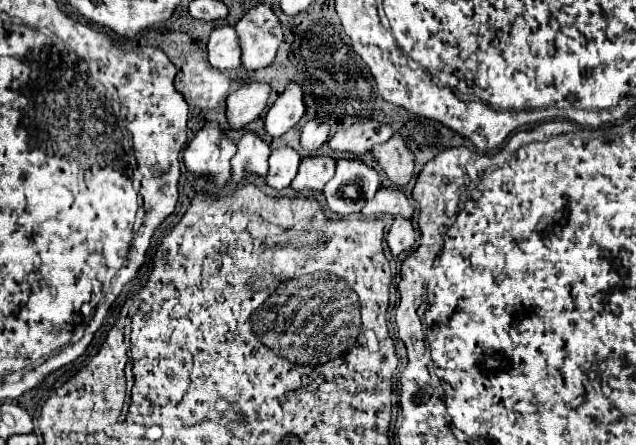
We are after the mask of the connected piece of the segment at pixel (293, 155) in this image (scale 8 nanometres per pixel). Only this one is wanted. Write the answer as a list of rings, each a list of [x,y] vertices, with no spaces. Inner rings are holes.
[[[289,147],[275,149],[269,157],[269,173],[265,177],[267,185],[277,191],[289,187],[291,179],[297,175],[299,161],[301,161],[301,157],[295,149],[289,149]]]

